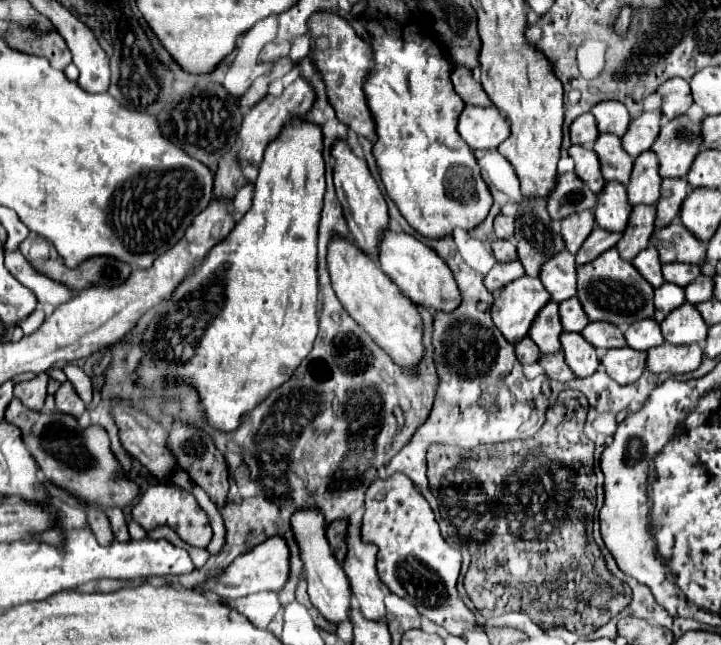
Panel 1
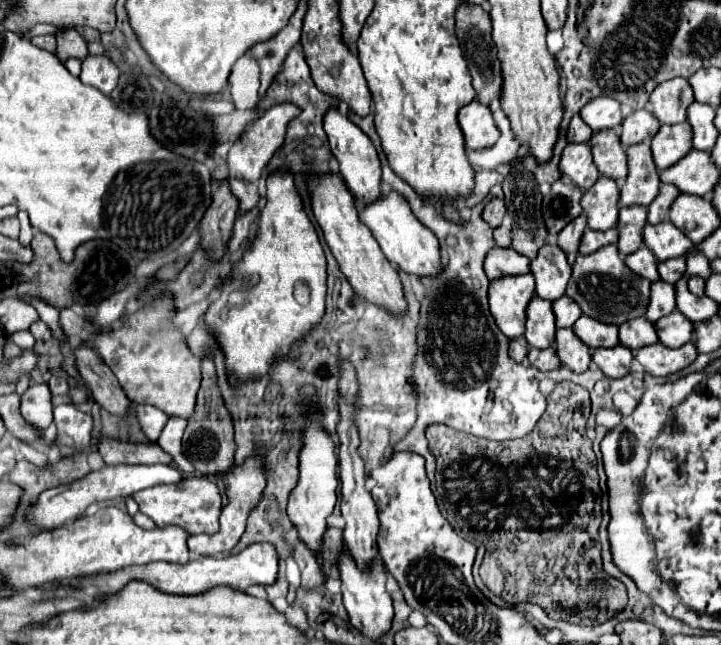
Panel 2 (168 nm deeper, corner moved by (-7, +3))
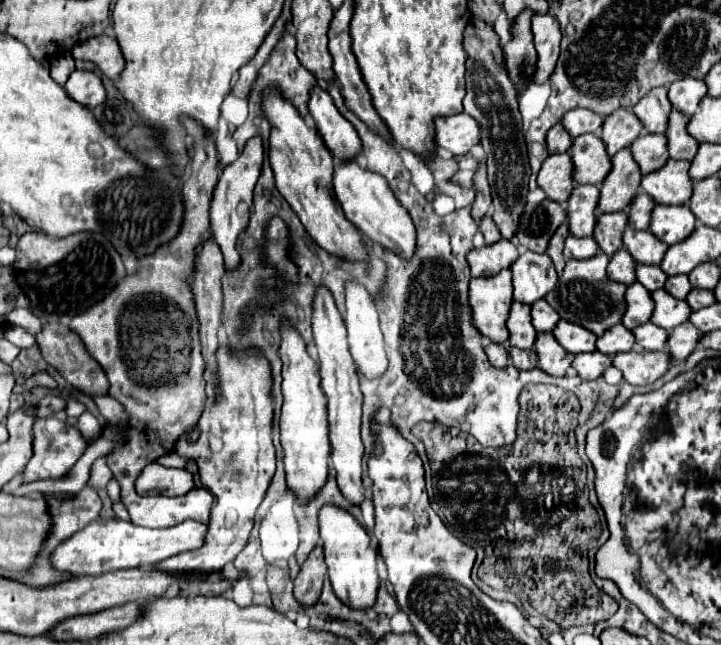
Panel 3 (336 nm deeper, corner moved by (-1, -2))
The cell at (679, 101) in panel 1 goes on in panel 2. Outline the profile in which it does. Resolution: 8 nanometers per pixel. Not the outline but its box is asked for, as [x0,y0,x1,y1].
[650,79,694,123]

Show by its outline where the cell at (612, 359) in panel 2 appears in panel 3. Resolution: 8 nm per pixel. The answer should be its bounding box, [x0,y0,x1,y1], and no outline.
[572,352,612,380]

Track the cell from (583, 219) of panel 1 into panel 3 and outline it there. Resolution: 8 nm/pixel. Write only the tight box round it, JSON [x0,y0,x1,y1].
[546,224,568,274]

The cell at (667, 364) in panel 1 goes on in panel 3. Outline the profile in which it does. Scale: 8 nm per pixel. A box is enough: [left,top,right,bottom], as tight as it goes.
[612,350,670,386]

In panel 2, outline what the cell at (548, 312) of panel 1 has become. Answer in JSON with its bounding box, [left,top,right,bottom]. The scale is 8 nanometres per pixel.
[524,299,556,349]

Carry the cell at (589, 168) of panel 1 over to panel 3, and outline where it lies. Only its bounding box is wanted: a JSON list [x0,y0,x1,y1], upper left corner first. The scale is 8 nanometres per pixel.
[538,154,574,204]

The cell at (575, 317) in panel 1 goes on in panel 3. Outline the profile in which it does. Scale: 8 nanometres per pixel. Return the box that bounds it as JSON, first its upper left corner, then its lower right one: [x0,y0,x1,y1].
[532,300,560,332]

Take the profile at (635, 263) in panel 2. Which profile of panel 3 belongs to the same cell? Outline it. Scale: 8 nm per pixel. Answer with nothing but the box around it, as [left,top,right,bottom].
[606,248,636,284]

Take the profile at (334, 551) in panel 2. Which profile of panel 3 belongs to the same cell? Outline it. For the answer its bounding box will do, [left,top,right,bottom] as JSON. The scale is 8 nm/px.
[294,546,326,606]

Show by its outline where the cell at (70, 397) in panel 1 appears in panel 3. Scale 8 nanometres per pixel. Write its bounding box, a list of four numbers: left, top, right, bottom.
[22,418,86,484]

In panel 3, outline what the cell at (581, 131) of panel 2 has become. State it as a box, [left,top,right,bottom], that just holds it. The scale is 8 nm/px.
[546,124,570,154]

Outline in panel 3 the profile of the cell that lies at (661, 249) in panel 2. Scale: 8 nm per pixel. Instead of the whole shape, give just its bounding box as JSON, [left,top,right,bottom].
[622,228,668,264]

